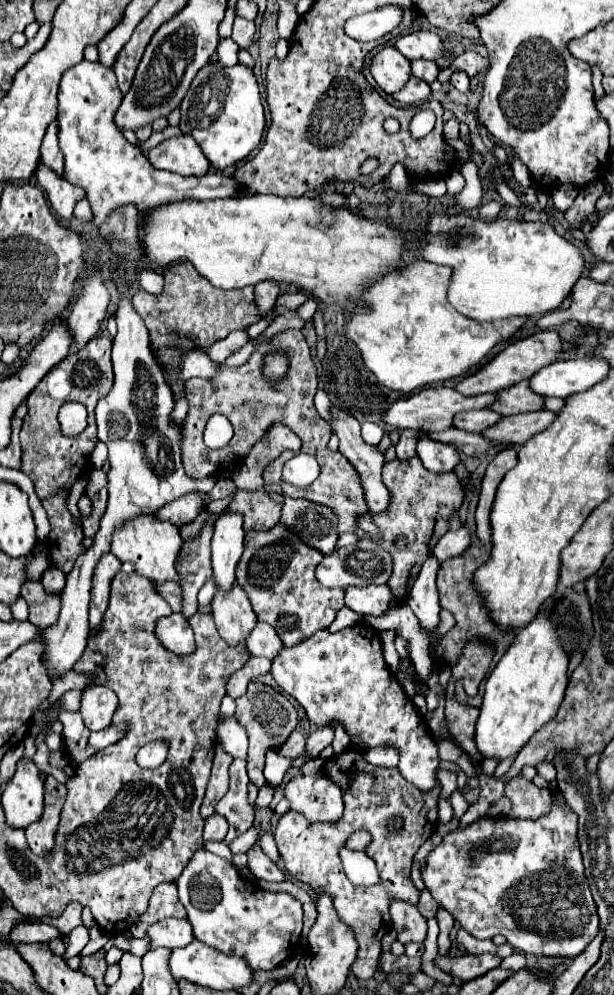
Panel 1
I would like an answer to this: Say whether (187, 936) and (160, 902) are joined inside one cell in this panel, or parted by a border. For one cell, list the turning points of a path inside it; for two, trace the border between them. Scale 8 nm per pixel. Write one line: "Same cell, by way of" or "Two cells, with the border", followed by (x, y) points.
Two cells, with the border (147, 934), (149, 927), (151, 927), (151, 925), (154, 925), (155, 923), (158, 923), (159, 921), (168, 918), (186, 918)

